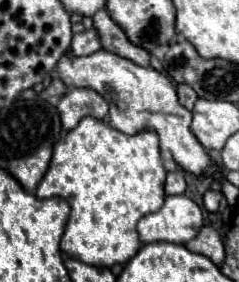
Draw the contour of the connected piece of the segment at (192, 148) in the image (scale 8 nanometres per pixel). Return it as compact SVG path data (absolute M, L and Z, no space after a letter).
M106 49L96 51L94 55L86 57L74 57L70 51L66 51L58 65L56 65L58 77L68 87L88 87L98 91L110 105L110 127L122 131L122 133L136 133L144 127L150 127L160 137L160 149L168 149L174 157L174 161L184 169L200 175L216 175L210 163L210 157L206 149L200 145L200 141L190 131L192 123L192 111L180 105L176 87L170 83L168 77L158 73L156 69L144 69L136 63L130 63L130 59L122 59L120 55L114 55Z

